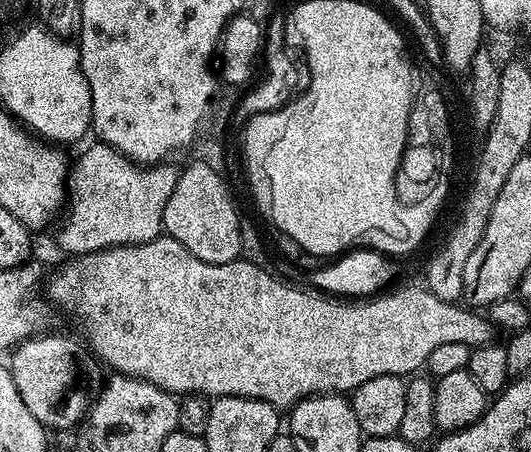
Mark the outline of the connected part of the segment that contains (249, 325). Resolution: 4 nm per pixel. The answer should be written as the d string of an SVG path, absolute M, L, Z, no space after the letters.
M165 233L158 235L147 243L129 243L126 247L109 247L103 251L93 251L87 255L77 256L75 265L71 271L64 271L56 276L50 283L51 302L57 307L63 307L70 315L79 315L82 318L82 327L86 330L86 339L94 346L93 354L99 360L103 359L108 366L119 375L131 375L137 379L148 381L160 389L183 397L189 391L195 391L198 395L210 395L209 397L221 397L224 395L239 395L249 399L263 399L279 409L289 409L299 403L308 395L319 393L352 393L364 381L381 375L400 375L403 377L413 376L425 368L428 361L428 353L440 345L451 341L468 345L471 349L482 346L483 343L491 342L495 338L496 327L490 322L485 314L474 309L467 309L454 301L447 301L440 295L433 295L425 286L406 287L403 291L394 291L391 295L379 294L377 297L366 297L361 301L343 301L338 297L327 297L322 293L309 295L298 287L289 287L281 283L274 275L269 275L262 267L254 263L245 263L245 258L239 257L231 263L205 263L200 261L180 241L176 241L171 235Z

